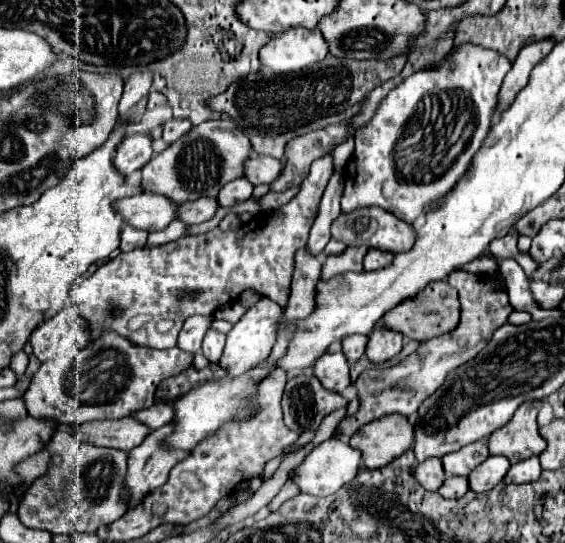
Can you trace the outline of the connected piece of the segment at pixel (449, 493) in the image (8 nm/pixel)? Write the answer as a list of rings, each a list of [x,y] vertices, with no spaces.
[[[447,476],[445,484],[437,490],[443,498],[461,498],[469,490],[469,482],[465,476]]]

